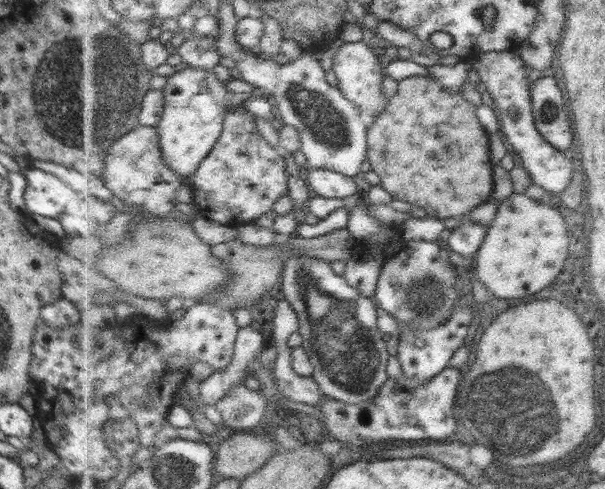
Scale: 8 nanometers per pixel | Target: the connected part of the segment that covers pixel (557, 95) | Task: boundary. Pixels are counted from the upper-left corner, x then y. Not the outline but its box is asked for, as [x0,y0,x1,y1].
[531,75,572,152]

